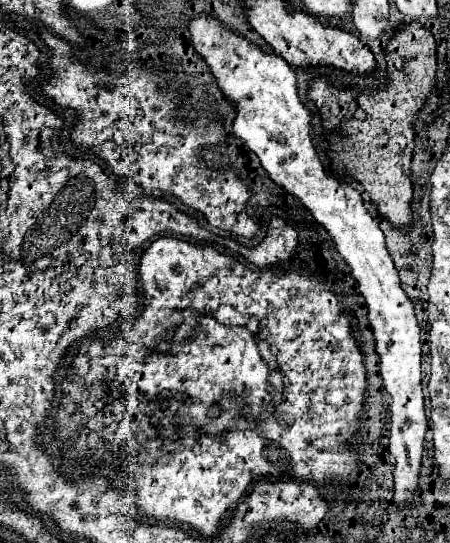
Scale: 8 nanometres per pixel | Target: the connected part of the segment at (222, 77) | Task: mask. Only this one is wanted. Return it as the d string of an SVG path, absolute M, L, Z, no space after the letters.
M197 16L191 24L191 40L195 50L205 58L219 88L235 106L233 134L255 152L261 166L271 180L297 196L313 218L329 232L337 252L351 268L351 276L359 284L369 308L369 322L375 336L375 350L379 354L381 378L387 394L391 396L391 434L389 454L395 458L395 494L397 508L407 508L417 494L421 458L425 450L425 432L429 430L423 392L421 392L421 342L415 308L409 296L403 292L395 264L385 248L385 236L367 212L361 194L339 182L325 172L325 166L317 154L311 126L311 110L301 102L297 94L295 70L279 56L263 52L259 46L231 34L219 20L209 16Z

